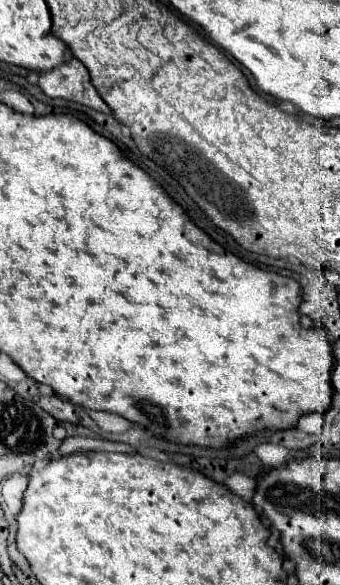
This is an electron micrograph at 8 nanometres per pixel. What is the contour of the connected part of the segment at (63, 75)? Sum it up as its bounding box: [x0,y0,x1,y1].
[37,58,109,112]

